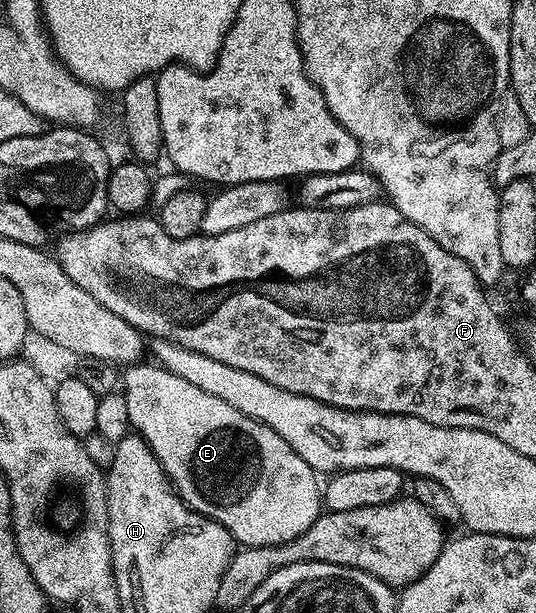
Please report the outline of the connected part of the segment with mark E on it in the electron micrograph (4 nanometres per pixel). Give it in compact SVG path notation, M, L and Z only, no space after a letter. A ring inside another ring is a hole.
M158 363L143 364L128 365L121 373L121 392L129 403L129 423L161 463L176 495L192 511L221 523L243 547L289 543L289 539L297 539L297 535L313 527L325 505L320 478L277 431L249 419L249 415L241 415L237 407L229 407L229 403L201 391L201 387L193 387L193 383L162 369Z

